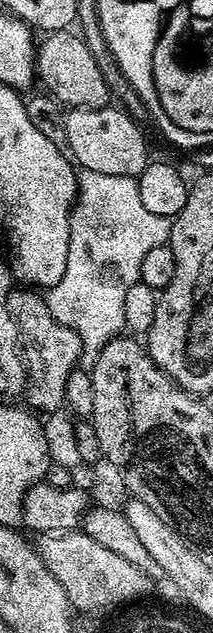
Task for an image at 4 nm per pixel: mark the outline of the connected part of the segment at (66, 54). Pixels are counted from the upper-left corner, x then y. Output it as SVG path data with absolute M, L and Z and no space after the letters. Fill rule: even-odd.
M61 30L50 32L43 37L44 45L41 43L36 50L36 76L48 87L48 92L60 104L65 104L65 109L73 108L103 108L109 103L108 84L104 81L104 72L96 61L94 53L88 49L88 44L80 36L75 36L72 30Z

